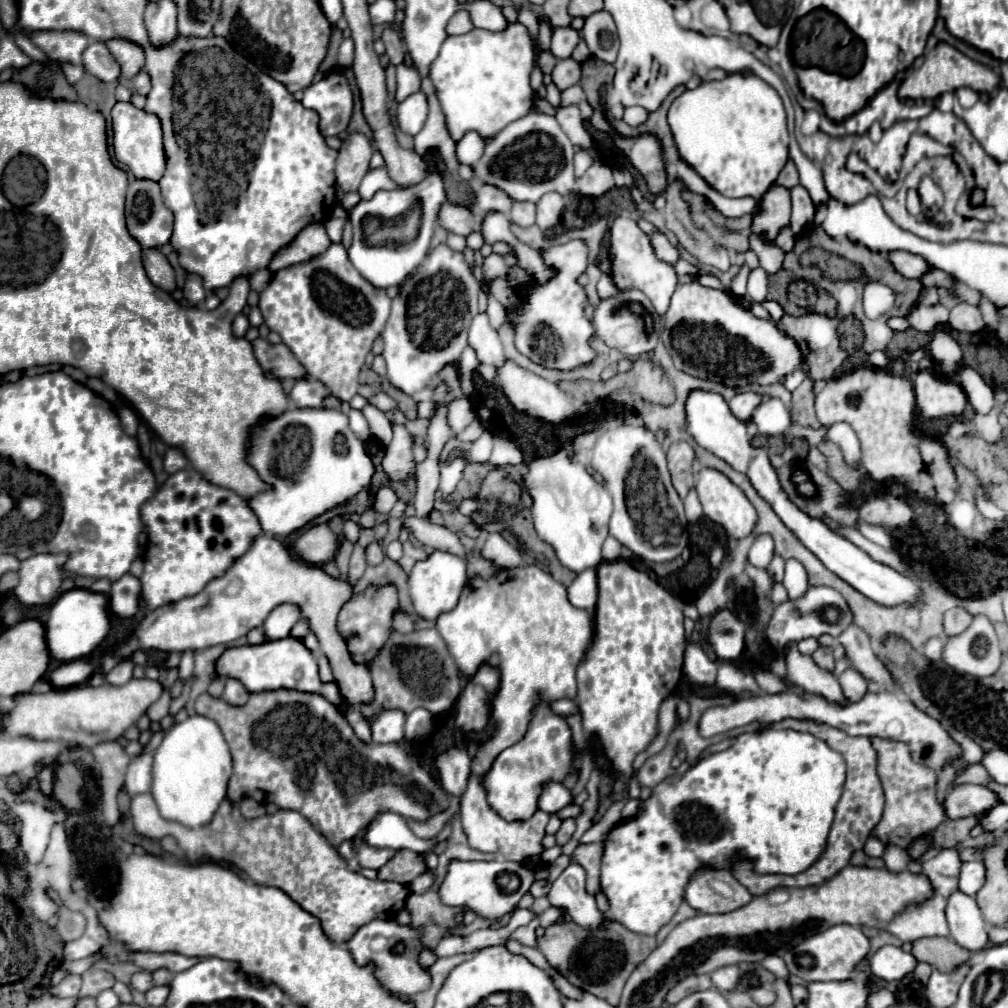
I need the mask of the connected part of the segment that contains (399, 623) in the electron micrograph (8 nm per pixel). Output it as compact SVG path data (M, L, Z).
M398 612L398 614L394 616L394 628L396 628L398 632L410 632L410 630L412 630L412 616L408 616L408 614L404 614L404 612Z

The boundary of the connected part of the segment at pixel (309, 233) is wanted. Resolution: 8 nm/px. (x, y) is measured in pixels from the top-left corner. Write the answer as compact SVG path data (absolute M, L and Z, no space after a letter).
M306 226L290 246L282 248L272 264L268 266L272 272L278 272L280 268L288 268L288 264L302 264L304 260L312 260L312 256L320 256L324 248L328 248L330 238L324 230L324 226Z

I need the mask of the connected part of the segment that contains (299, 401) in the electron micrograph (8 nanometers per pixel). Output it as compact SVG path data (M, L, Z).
M314 378L296 380L294 388L290 390L290 402L296 408L320 408L320 406L340 406L340 400L332 396L326 386Z

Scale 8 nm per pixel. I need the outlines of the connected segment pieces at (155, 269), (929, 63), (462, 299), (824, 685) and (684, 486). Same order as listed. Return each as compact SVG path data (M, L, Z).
M146 248L146 250L142 250L142 262L144 262L144 270L154 286L162 288L168 294L172 294L176 290L174 270L162 252L158 252L156 248Z
M940 42L926 58L924 64L916 70L912 70L912 74L902 82L898 96L900 98L936 98L944 92L954 92L962 86L968 86L980 94L990 94L992 90L996 90L1000 84L998 74L994 74L990 68L986 68L980 62L974 62L970 58L966 58L962 52L958 52L956 48L952 48L946 42Z
M448 246L434 248L426 260L402 282L400 292L392 304L392 316L384 326L384 360L388 368L388 380L392 386L406 394L418 394L424 390L432 378L446 366L460 358L462 350L468 346L468 328L472 318L478 314L478 282L468 270L462 252L454 252Z
M794 644L786 656L786 668L794 686L800 686L814 696L824 696L824 700L832 700L834 704L846 704L836 676L818 668L810 656L802 656Z
M674 442L668 450L668 470L672 474L672 484L676 492L686 498L688 490L694 484L692 474L692 462L694 462L694 450L686 442Z

